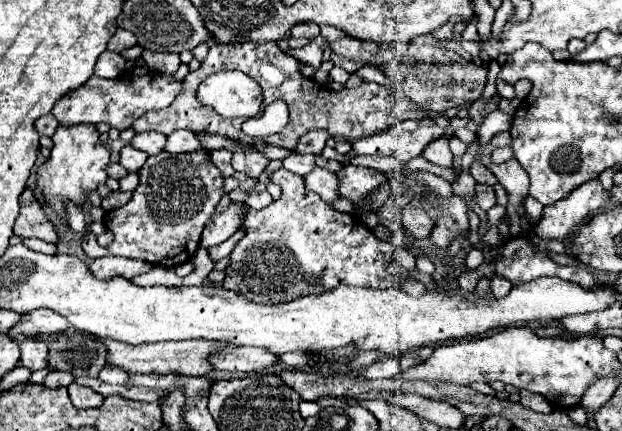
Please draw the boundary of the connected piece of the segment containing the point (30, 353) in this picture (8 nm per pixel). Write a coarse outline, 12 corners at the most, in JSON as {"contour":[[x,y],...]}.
{"contour":[[27,338],[21,348],[21,364],[29,370],[41,370],[47,344]]}

